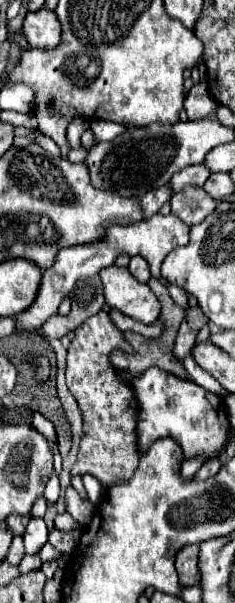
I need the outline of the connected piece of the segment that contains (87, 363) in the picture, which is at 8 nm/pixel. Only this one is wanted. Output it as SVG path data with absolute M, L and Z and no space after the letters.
M99 312L77 328L67 350L67 386L79 402L85 424L85 436L73 474L91 472L105 488L113 486L113 482L127 482L127 478L133 478L133 470L139 462L133 392L131 386L115 374L115 368L109 362L109 354L119 346L129 350L123 340L123 332L113 326L107 312Z

